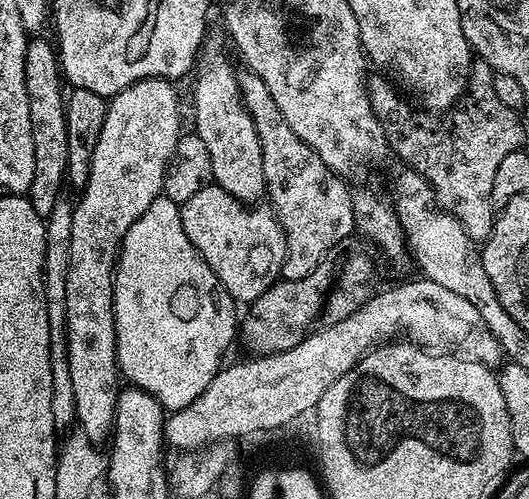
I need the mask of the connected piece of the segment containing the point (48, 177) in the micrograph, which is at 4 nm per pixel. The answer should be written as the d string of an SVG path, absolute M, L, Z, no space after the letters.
M34 36L26 43L26 87L28 88L28 112L32 112L32 144L36 148L36 168L32 176L32 184L28 191L30 203L40 215L50 214L52 208L60 200L58 185L66 178L68 164L68 128L66 127L66 101L58 56L53 45L45 42L45 37Z

